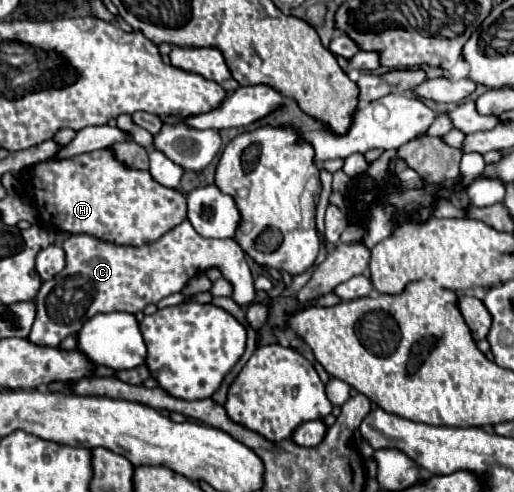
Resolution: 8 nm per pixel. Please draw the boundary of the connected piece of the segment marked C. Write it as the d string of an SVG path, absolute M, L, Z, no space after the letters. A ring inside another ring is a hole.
M187 218L161 238L143 246L121 246L91 234L75 234L63 242L63 248L67 254L65 270L49 282L43 282L35 296L37 316L27 340L37 346L59 346L63 338L75 334L97 312L143 312L147 304L157 304L161 298L181 292L193 276L207 268L217 268L231 282L231 298L237 306L245 308L257 298L239 244L233 238L203 238Z

